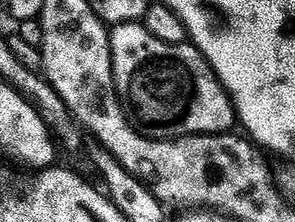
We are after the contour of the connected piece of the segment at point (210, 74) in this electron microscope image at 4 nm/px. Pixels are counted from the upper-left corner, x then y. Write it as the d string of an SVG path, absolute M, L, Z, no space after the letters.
M135 21L134 23L122 23L121 25L111 26L108 38L110 39L110 51L112 52L112 74L114 75L114 83L116 84L116 94L122 103L124 113L128 116L128 122L141 133L151 135L157 141L180 141L183 137L210 137L213 135L228 135L233 132L232 128L237 128L238 118L236 109L232 105L232 96L230 96L224 85L212 69L212 65L202 55L202 51L196 48L191 43L185 45L175 45L172 41L163 41L160 37L155 37L150 30L147 29L147 24Z

